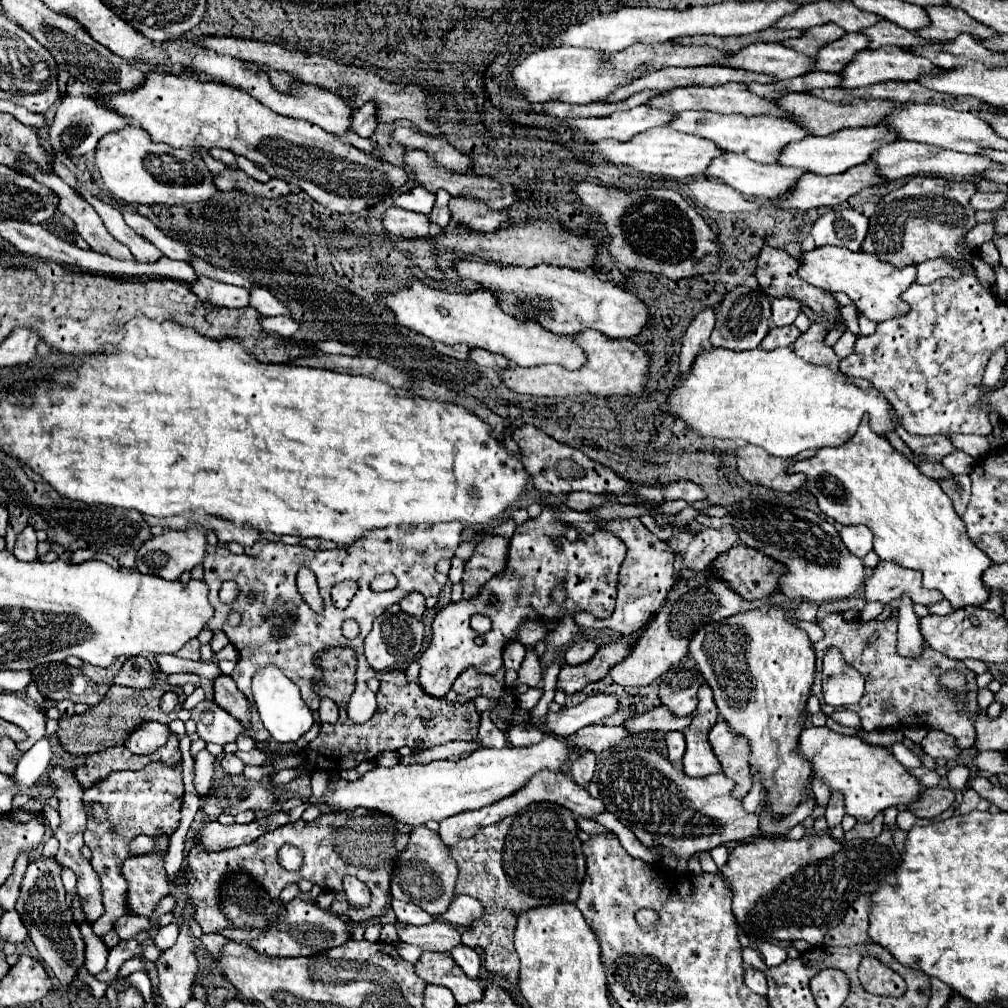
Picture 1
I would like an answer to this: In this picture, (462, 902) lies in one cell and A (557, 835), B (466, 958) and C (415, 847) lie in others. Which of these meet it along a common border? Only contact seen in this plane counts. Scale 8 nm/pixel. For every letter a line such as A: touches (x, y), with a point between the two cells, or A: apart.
A: touches (480, 902)
B: apart
C: touches (448, 907)

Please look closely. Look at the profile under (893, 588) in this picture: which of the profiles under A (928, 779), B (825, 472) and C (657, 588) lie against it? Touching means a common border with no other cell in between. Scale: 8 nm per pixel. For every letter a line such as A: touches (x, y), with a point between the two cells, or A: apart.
A: apart
B: touches (920, 576)
C: apart

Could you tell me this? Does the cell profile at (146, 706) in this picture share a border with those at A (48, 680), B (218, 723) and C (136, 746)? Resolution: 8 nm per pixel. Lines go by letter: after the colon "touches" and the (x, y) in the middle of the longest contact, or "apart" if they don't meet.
A: touches (103, 697)
B: apart
C: touches (138, 728)

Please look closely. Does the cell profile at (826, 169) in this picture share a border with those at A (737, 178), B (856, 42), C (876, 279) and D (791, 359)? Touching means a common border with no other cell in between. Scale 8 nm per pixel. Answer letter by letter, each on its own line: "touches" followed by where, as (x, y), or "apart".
A: touches (791, 166)
B: apart
C: apart
D: apart

